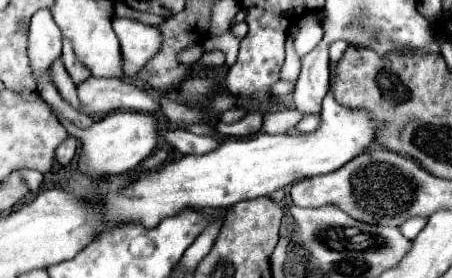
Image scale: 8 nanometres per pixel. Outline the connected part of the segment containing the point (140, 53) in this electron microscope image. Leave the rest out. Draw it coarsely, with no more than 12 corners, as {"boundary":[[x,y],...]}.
{"boundary":[[116,18],[124,74],[136,78],[160,49],[156,27]]}

